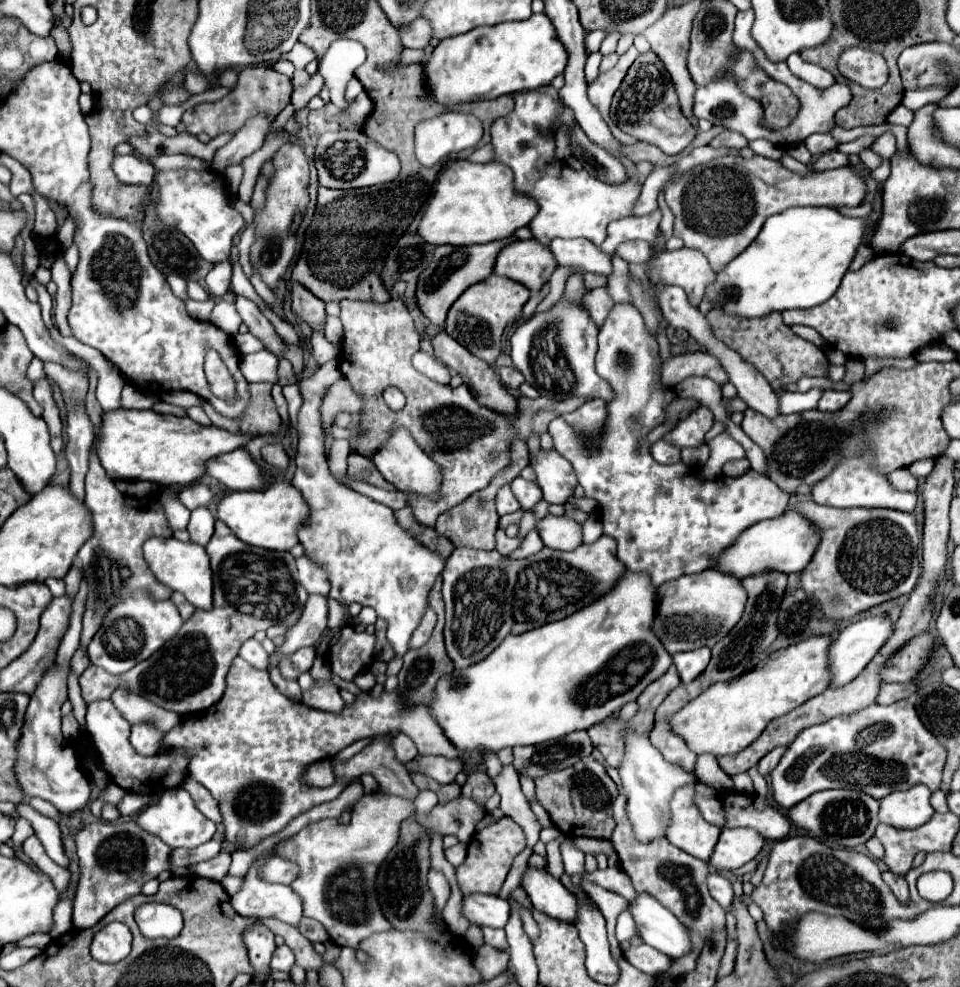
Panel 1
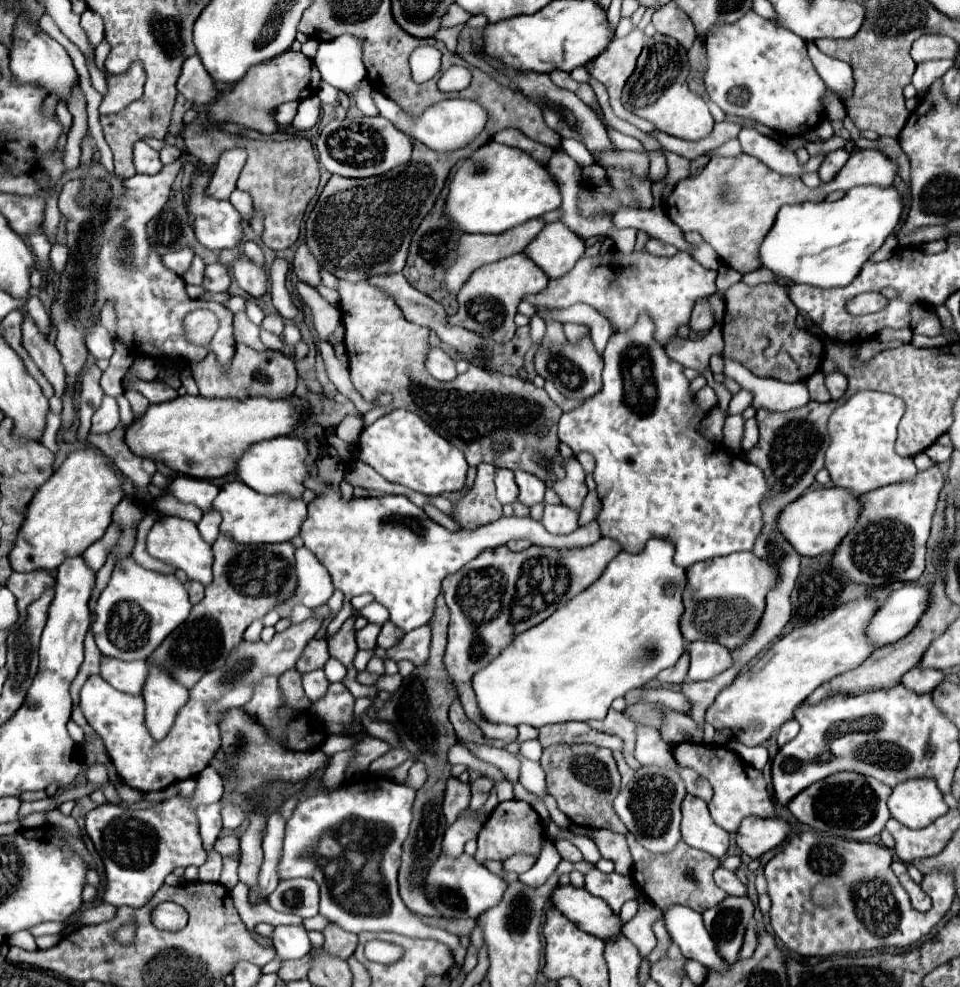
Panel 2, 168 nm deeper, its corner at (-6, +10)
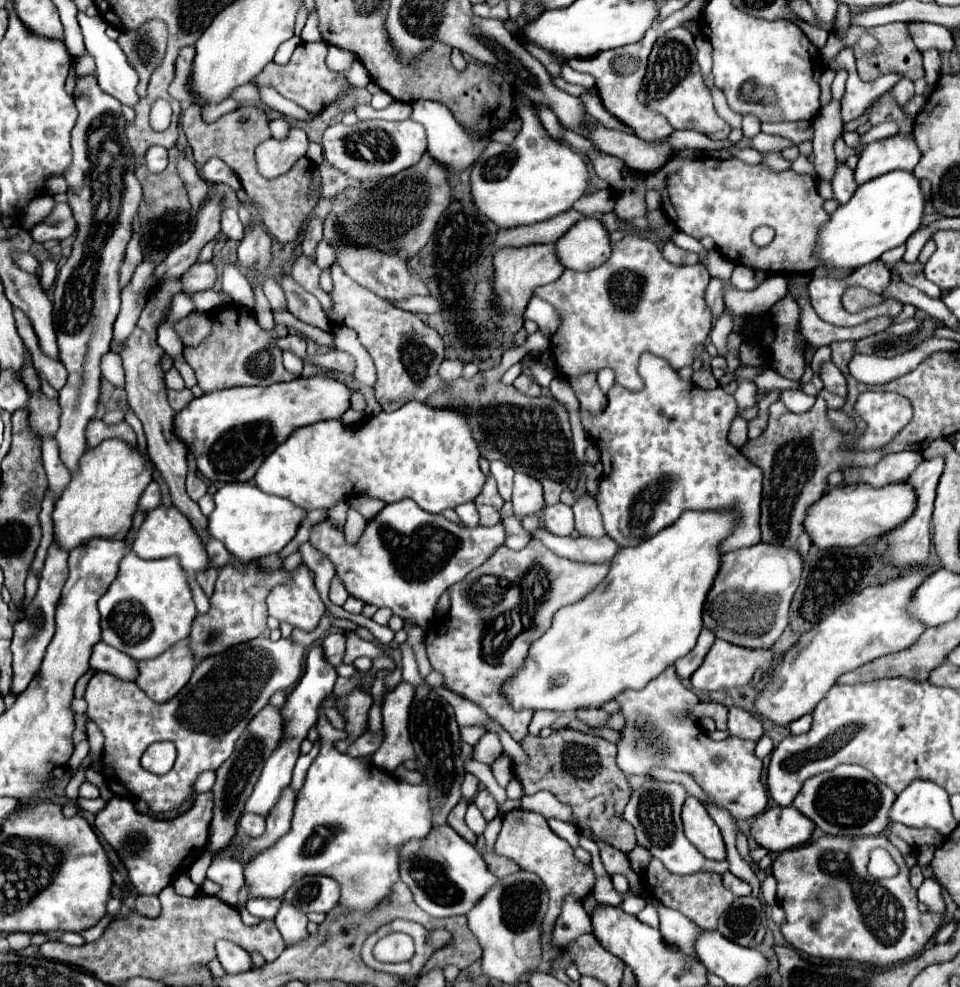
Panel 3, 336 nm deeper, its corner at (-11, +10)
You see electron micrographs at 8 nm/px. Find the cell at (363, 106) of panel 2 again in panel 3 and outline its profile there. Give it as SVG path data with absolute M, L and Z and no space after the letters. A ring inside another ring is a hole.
M354 61L350 71L346 73L346 79L356 87L356 89L362 89L370 83L370 75L366 73L366 67L360 63L360 61Z

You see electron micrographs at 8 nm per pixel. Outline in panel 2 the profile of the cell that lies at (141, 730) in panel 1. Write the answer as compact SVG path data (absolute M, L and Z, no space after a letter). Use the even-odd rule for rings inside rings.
M149 669L143 689L145 699L145 725L155 741L161 741L175 723L179 709L187 703L189 693L159 669Z

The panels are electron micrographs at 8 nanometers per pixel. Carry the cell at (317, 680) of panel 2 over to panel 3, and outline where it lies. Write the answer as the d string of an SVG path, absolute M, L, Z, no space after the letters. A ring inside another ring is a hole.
M320 709L320 719L316 723L316 731L322 741L320 755L308 769L304 785L296 799L296 809L292 817L292 829L280 837L272 847L258 853L248 865L244 865L244 879L248 885L248 899L260 897L284 897L292 883L302 879L304 875L328 875L334 877L342 891L346 891L344 909L350 911L370 911L378 905L388 893L390 887L400 879L398 877L398 849L412 837L426 837L432 829L432 809L428 801L426 783L410 785L398 781L394 775L376 769L366 759L348 757L346 753L338 753L334 749L334 739L340 739L344 731L334 729Z

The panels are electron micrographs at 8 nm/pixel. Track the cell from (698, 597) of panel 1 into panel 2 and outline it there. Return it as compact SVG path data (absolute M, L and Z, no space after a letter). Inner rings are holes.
M731 553L691 565L687 569L687 585L683 591L685 611L681 615L681 635L685 641L717 641L727 649L741 645L753 633L761 609L765 609L765 595L773 589L773 577L777 577L773 567L753 557L753 553Z

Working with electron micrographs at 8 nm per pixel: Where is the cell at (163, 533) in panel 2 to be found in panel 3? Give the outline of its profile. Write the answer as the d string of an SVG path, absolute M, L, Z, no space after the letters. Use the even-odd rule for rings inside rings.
M158 507L148 511L144 523L134 533L130 551L134 551L142 559L162 559L162 557L174 555L180 559L180 565L188 573L202 571L208 565L208 553L202 541L198 541L198 533L190 529L190 521L186 521L186 517L182 517L182 513L178 513L178 509L174 507Z

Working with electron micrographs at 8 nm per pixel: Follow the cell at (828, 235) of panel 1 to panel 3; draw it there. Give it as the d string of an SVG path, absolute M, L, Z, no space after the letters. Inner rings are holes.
M890 171L860 185L854 197L830 215L830 221L820 229L814 255L824 261L826 269L858 269L880 259L884 251L904 245L920 229L922 215L924 191L920 179L912 171Z

